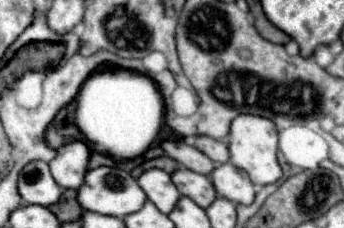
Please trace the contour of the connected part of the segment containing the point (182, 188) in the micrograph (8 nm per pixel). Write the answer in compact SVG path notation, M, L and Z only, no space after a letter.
M176 169L172 173L172 181L182 195L190 197L196 205L200 205L204 209L216 199L214 185L206 175L194 173L190 169Z

